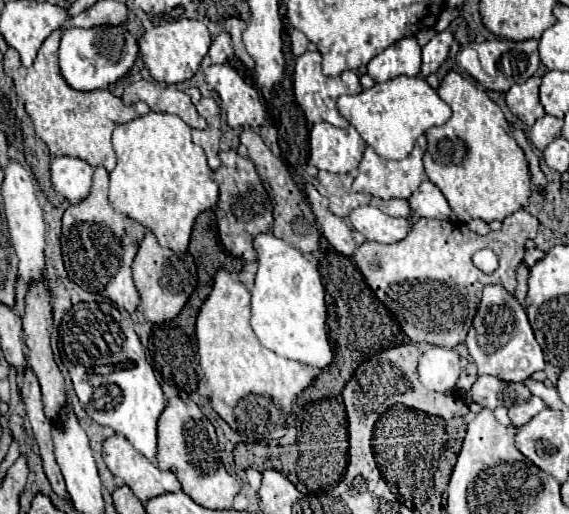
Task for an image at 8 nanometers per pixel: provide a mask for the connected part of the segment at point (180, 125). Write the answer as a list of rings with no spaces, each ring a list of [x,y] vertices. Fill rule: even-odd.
[[[148,112],[132,122],[118,126],[112,134],[112,144],[116,150],[116,168],[110,176],[110,204],[114,210],[120,210],[128,218],[144,224],[154,232],[162,248],[174,252],[184,252],[188,248],[192,224],[196,216],[208,208],[214,208],[218,202],[218,184],[212,178],[212,170],[206,164],[204,150],[190,140],[190,126],[174,116],[164,112]]]

